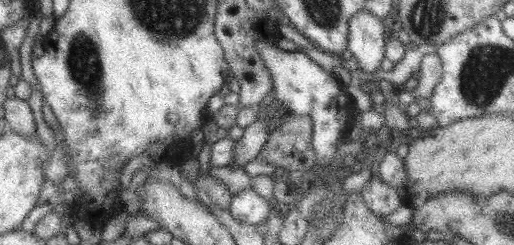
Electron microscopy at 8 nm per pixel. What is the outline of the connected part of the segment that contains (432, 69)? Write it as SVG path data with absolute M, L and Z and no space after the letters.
M434 51L426 53L421 57L421 63L418 70L417 86L409 91L396 92L397 99L403 105L409 105L421 99L427 99L433 91L433 87L438 84L442 74L441 59Z

